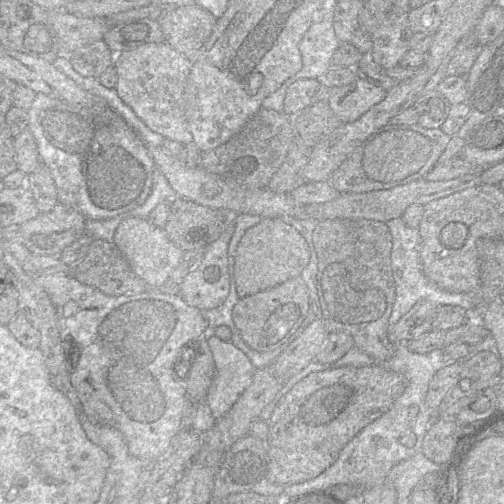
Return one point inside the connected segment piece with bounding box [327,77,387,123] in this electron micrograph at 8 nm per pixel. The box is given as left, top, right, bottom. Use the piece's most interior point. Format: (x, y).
(349, 102)

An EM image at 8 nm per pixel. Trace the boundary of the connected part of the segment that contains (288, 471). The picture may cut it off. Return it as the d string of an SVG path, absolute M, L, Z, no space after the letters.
M378 363L313 372L297 382L267 421L267 481L291 485L319 476L356 435L393 406L405 388L406 379L402 374Z

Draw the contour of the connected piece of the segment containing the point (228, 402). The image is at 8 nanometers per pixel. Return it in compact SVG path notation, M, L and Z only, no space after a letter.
M210 333L207 343L214 359L215 375L204 401L217 420L231 409L250 385L256 369L230 341L223 341Z

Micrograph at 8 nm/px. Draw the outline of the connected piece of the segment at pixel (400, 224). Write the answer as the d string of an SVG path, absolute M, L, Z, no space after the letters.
M401 217L388 220L386 225L392 236L391 269L395 282L396 298L389 326L393 327L417 302L429 301L440 306L459 306L473 318L474 294L446 291L430 281L422 271L420 260L420 234L417 228L409 227Z

